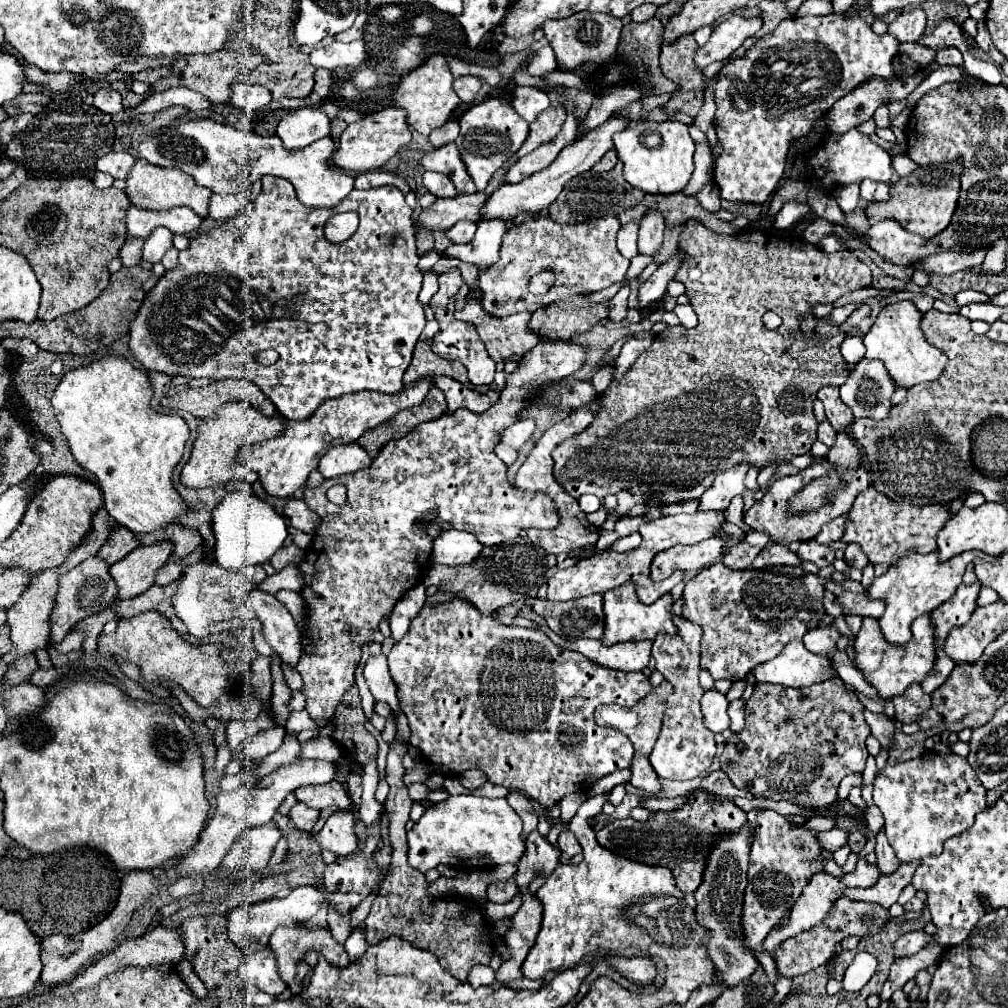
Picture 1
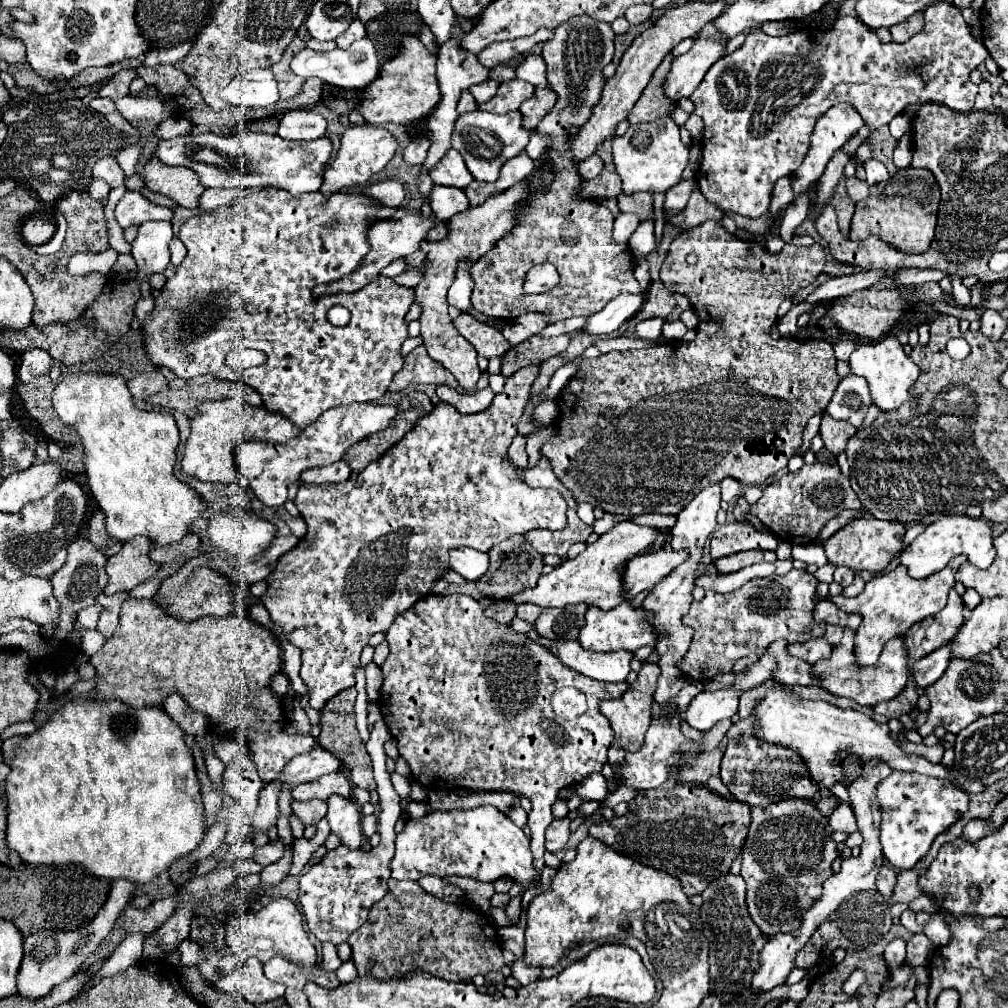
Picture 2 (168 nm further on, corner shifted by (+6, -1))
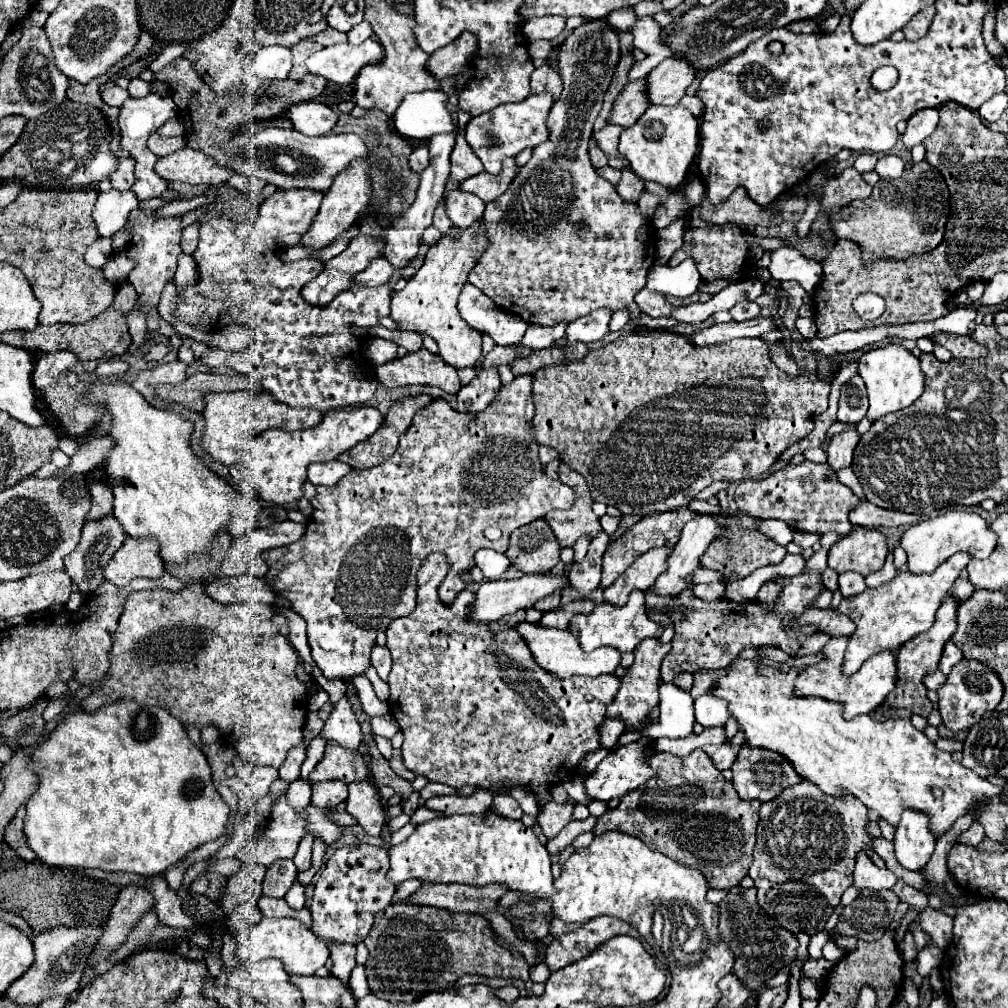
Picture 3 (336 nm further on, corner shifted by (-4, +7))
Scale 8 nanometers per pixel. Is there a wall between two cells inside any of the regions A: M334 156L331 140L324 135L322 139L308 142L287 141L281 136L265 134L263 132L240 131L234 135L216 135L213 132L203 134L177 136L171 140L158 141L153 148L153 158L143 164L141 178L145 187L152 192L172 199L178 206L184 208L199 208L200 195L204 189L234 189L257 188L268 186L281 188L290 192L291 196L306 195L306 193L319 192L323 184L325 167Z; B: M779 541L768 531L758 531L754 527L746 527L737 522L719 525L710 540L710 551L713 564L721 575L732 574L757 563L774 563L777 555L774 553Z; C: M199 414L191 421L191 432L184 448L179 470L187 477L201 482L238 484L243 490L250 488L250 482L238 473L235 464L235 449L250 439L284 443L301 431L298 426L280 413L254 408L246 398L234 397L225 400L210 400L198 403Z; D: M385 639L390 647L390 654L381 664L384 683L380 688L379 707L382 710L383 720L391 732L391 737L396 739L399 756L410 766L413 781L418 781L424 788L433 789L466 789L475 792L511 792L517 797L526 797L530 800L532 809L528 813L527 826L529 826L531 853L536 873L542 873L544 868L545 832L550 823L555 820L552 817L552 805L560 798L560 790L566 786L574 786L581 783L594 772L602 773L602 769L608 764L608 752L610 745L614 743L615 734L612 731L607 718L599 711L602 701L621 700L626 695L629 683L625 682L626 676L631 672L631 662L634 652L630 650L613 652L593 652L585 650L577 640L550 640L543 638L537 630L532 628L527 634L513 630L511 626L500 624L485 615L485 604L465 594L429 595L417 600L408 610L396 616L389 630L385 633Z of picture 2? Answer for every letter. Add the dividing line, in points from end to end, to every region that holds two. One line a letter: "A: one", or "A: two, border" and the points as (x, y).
A: two, border (153, 157), (155, 156), (166, 166), (181, 165), (193, 169), (204, 188)
B: two, border (773, 551), (747, 549), (718, 557), (713, 561)
C: one
D: two, border (526, 634), (551, 651), (564, 664), (589, 677), (610, 682), (624, 681)

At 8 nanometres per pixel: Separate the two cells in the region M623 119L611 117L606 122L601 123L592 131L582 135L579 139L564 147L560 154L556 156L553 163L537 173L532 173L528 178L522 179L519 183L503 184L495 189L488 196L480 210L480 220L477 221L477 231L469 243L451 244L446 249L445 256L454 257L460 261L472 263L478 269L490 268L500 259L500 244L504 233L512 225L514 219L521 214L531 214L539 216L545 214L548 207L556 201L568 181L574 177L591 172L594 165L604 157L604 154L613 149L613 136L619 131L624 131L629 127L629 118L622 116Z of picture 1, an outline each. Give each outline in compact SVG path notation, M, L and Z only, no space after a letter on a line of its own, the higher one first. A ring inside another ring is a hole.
M617 116L611 117L606 122L601 123L592 129L592 131L582 135L579 139L564 147L560 154L556 156L553 163L537 173L532 173L528 178L522 179L519 183L503 184L495 189L488 196L487 202L484 202L480 210L480 220L504 220L508 225L512 225L514 219L521 214L531 214L539 216L545 214L548 207L556 201L568 181L574 177L591 172L594 165L604 157L604 154L613 149L613 136L619 131L624 131L629 127L629 118L622 116L623 119L616 119Z
M479 220L477 231L469 243L451 244L445 256L472 263L478 269L490 268L500 259L500 244L510 225L504 220Z

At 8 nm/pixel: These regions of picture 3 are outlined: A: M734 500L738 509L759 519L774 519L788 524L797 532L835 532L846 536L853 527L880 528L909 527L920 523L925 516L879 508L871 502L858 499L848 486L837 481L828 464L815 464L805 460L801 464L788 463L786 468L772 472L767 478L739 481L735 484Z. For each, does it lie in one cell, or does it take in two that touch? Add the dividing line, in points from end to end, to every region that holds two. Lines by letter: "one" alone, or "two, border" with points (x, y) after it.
A: two, border (861, 502), (848, 514), (849, 522), (853, 526)

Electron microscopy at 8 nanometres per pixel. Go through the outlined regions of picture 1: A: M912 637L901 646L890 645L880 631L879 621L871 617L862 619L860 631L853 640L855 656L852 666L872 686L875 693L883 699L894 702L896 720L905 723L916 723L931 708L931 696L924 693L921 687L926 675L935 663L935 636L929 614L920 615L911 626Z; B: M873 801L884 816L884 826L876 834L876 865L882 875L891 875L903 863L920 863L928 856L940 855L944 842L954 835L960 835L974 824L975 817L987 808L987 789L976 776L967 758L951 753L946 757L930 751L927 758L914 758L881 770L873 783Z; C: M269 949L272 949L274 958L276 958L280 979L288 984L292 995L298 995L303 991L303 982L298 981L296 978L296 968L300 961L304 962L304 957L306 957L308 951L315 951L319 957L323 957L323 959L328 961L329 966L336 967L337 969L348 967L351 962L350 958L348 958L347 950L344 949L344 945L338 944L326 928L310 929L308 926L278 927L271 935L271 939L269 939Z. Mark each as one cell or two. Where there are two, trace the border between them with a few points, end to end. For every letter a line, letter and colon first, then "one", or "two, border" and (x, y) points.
A: two, border (920, 684), (914, 682), (904, 692), (891, 699)
B: two, border (883, 829), (887, 842), (901, 863)
C: one

